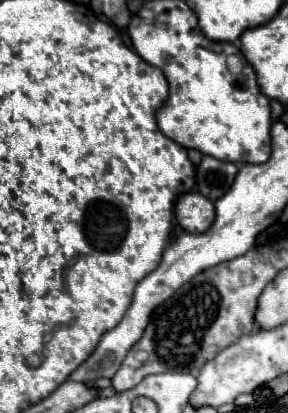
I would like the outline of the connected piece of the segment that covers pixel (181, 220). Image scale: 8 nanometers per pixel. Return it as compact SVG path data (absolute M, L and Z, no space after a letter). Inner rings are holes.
M197 191L183 193L175 205L177 223L191 233L203 233L211 227L215 217L215 207L207 197L201 197Z

